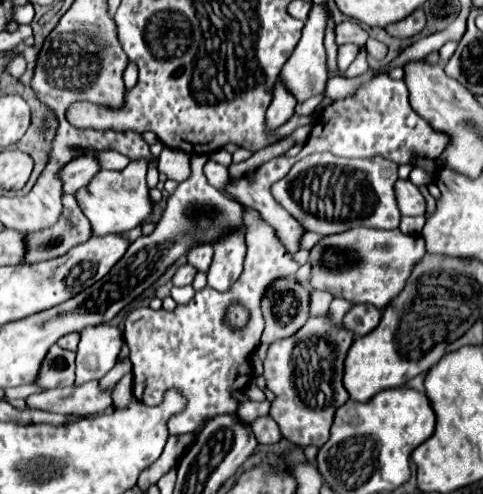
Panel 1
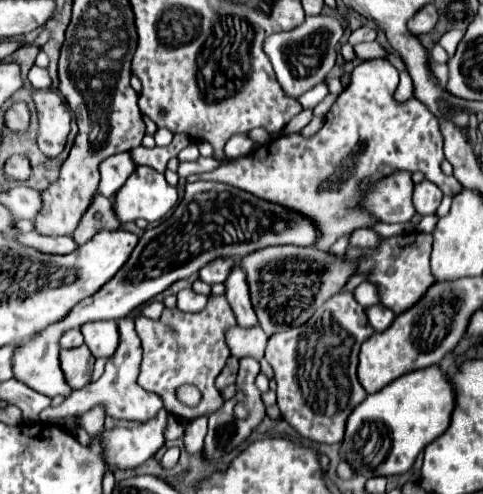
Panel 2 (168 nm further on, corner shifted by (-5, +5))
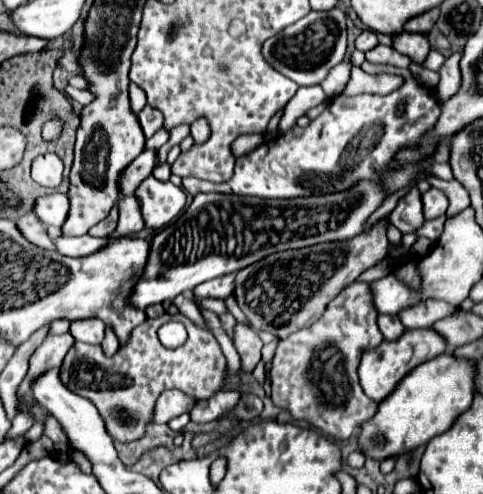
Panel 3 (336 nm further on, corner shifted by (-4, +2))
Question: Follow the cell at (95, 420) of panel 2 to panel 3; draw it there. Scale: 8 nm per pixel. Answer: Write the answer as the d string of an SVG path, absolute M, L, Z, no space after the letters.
M19 413L12 421L12 426L8 433L6 434L6 438L9 437L18 437L18 435L23 435L30 429L30 427L35 423L34 417L29 413Z

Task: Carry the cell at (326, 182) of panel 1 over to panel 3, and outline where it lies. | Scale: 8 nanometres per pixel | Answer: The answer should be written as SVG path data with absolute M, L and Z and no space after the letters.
M412 187L412 189L398 201L398 205L390 211L388 219L390 219L390 223L392 223L396 229L400 229L402 233L414 233L414 231L424 223L420 191L418 191L416 187Z

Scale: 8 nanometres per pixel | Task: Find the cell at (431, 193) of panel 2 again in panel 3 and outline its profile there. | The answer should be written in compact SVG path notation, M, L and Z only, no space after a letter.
M430 187L426 193L422 193L422 203L424 203L424 217L426 219L434 219L446 213L448 207L448 199L440 189Z

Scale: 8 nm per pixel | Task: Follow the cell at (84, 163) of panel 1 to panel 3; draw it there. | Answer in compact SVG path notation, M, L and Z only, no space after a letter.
M142 151L132 165L128 165L128 169L124 169L124 173L120 173L120 195L132 195L134 189L154 171L156 165L156 151Z

